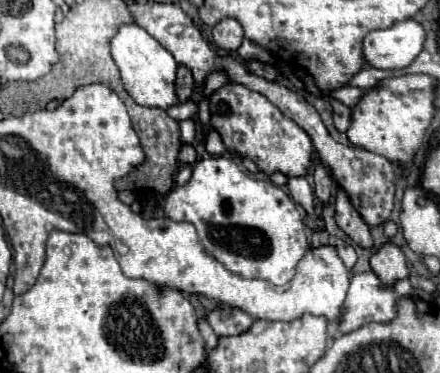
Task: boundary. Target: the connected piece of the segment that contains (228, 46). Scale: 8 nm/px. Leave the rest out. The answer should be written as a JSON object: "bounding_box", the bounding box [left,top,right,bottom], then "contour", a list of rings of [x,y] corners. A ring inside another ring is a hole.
{"bounding_box":[213,18,243,52],"contour":[[[225,18],[213,28],[213,42],[227,52],[235,52],[241,46],[243,38],[243,28],[235,18]]]}

